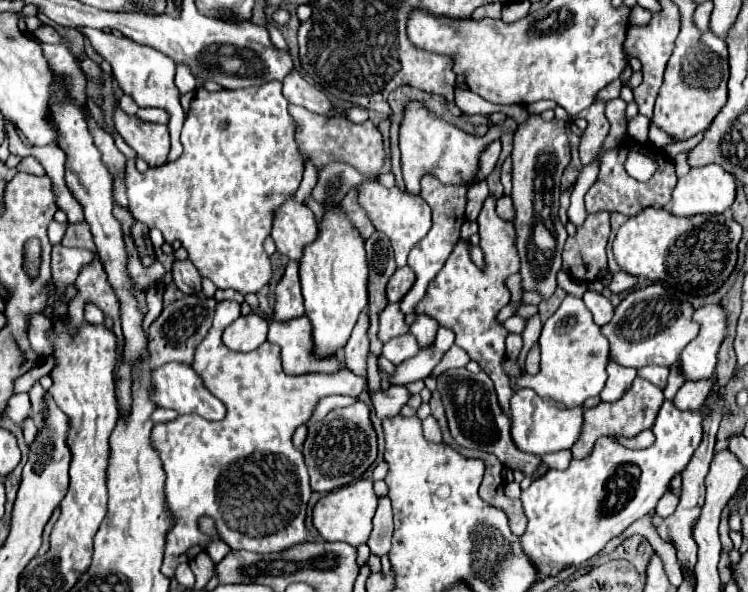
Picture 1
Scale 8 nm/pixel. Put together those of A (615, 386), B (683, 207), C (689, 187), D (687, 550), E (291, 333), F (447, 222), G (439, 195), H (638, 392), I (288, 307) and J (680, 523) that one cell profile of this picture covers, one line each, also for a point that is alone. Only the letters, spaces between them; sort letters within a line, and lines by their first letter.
A
B C
D J
E
F G
H
I

